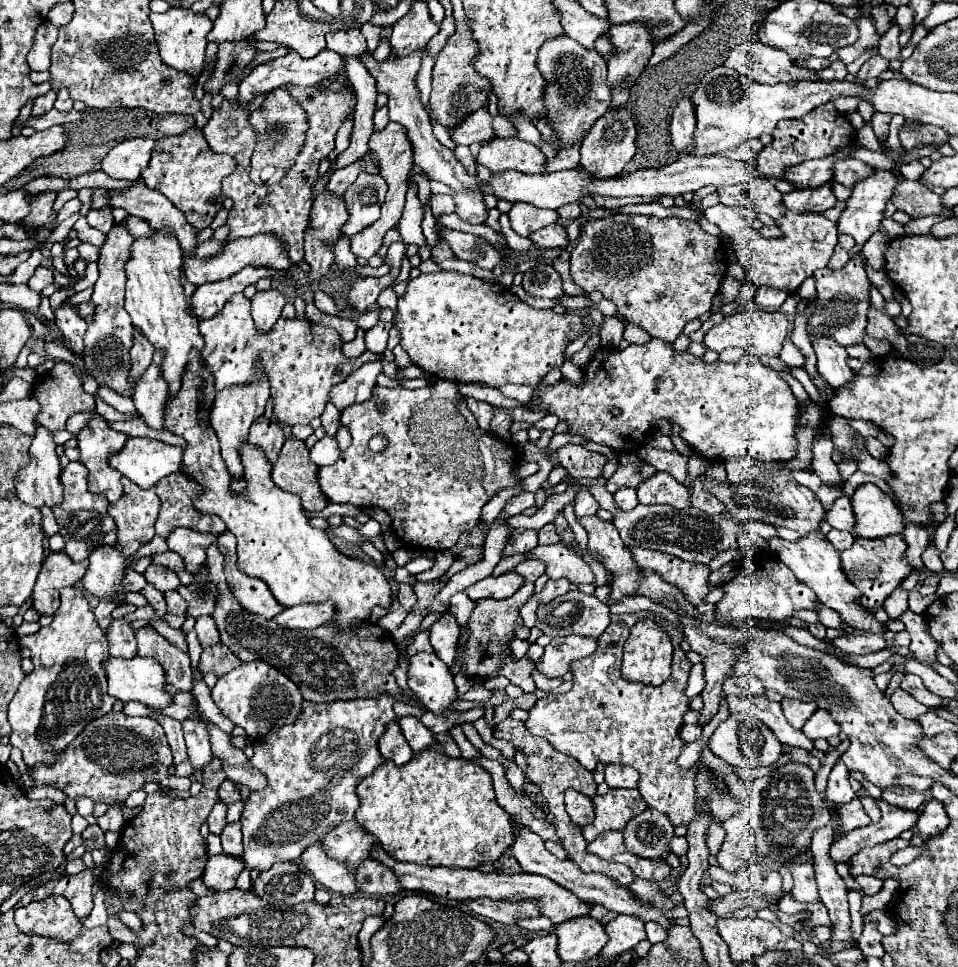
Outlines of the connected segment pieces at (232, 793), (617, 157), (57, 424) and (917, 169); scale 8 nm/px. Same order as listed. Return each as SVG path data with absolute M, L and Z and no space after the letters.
M226 780L226 782L220 786L218 794L220 794L222 802L226 802L228 806L230 806L230 804L234 804L234 802L238 802L238 800L242 800L240 790L238 790L238 786L236 786L232 780Z
M616 108L616 110L608 110L602 118L598 118L594 122L594 126L590 128L590 132L586 134L584 142L582 142L582 158L580 158L580 166L594 178L616 178L620 176L620 172L624 170L624 166L628 164L628 160L634 156L636 148L634 148L634 138L636 138L636 126L634 126L634 118L632 112L628 108Z
M56 362L54 368L46 374L40 374L34 378L32 394L40 404L40 412L36 416L36 424L46 426L48 430L64 430L66 420L76 412L90 412L94 410L94 396L86 394L82 388L82 380L74 372L74 368L66 362Z
M912 162L912 164L906 164L900 168L900 172L904 174L904 178L908 180L920 180L922 172L924 172L924 166L920 162Z

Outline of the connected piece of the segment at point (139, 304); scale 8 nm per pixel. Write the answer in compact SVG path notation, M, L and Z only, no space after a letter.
M156 230L152 236L136 238L130 248L130 260L124 266L126 270L126 300L124 308L132 318L132 324L144 332L144 336L154 344L154 348L164 350L162 376L170 386L170 396L178 392L182 384L182 374L188 362L188 352L192 348L202 350L204 340L198 332L198 318L186 312L186 298L180 284L182 272L182 250L174 234Z

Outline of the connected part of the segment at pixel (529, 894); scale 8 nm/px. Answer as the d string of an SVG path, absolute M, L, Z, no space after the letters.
M378 846L372 848L370 858L378 860L378 862L382 862L386 866L390 866L394 870L394 874L398 876L400 886L404 890L430 892L434 896L450 898L450 900L472 900L472 898L484 898L484 896L486 898L492 898L492 900L512 900L512 902L518 902L518 900L536 900L538 906L540 906L540 910L542 910L542 916L550 918L552 924L556 924L556 926L560 922L566 922L566 920L572 920L572 918L578 918L578 916L588 916L588 912L590 912L590 908L586 906L586 902L582 902L580 898L576 898L574 894L570 894L570 890L564 890L556 882L550 882L550 878L542 878L542 876L536 876L536 874L520 872L520 874L506 876L506 874L498 874L498 872L482 874L480 870L446 870L446 868L434 868L434 870L430 870L428 866L402 864L398 860L390 858Z

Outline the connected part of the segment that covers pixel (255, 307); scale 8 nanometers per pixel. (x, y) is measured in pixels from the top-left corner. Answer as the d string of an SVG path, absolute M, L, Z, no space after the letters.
M268 290L268 292L256 292L252 298L252 318L258 330L268 332L280 318L280 312L284 308L286 300L278 290Z

